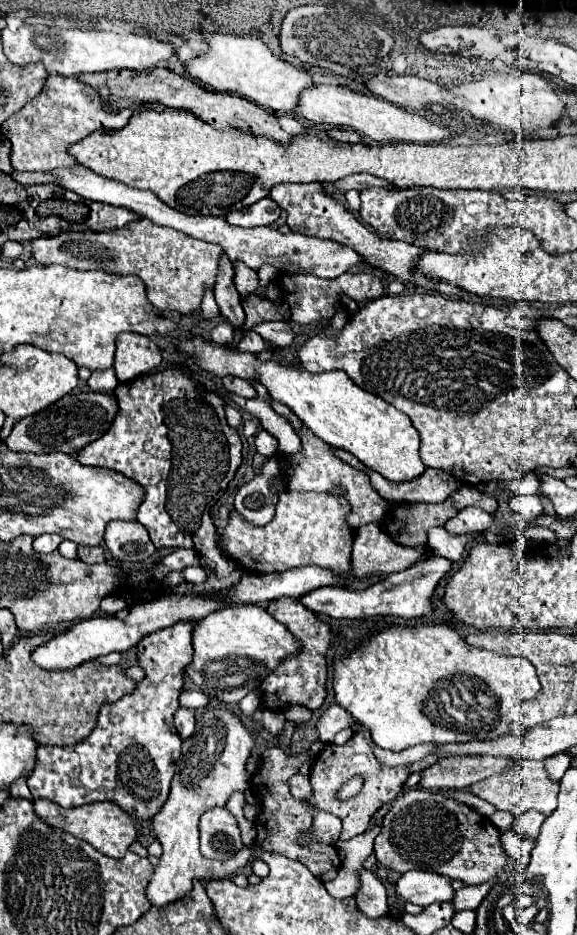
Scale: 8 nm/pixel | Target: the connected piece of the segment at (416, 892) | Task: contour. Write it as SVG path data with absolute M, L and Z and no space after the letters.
M405 872L397 880L397 896L401 902L411 902L419 906L429 906L433 902L443 902L453 898L451 880L435 872Z

